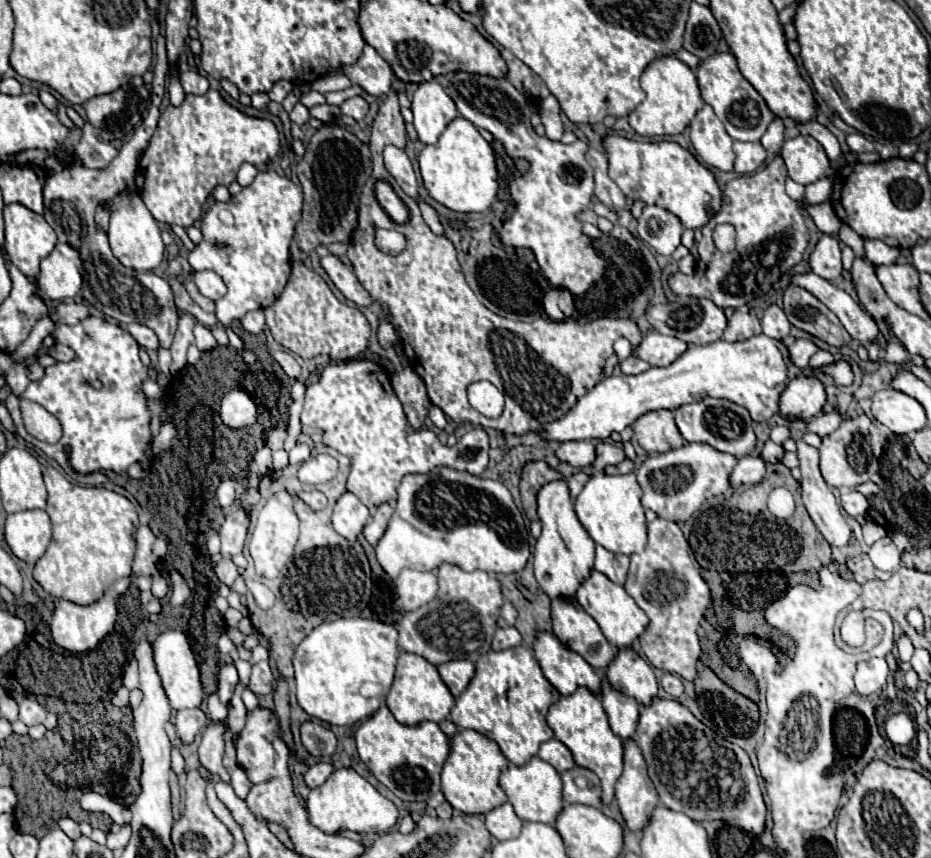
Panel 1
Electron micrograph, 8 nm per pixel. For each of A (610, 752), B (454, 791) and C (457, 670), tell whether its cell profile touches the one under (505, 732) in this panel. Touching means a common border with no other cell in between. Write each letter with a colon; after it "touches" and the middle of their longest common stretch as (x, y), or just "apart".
A: touches (546, 716)
B: touches (491, 740)
C: touches (469, 681)

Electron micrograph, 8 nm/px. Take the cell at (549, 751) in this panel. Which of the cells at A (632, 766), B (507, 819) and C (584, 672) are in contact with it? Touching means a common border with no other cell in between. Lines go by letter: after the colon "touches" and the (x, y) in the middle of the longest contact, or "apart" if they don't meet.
A: apart
B: apart
C: apart

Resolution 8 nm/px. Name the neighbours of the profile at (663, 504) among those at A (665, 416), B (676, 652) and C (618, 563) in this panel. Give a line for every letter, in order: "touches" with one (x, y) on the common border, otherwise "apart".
A: touches (666, 450)
B: touches (670, 520)
C: apart

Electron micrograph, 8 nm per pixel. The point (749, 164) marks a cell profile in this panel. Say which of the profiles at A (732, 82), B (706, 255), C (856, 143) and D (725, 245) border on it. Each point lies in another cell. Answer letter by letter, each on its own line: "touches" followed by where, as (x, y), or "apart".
A: touches (746, 141)
B: touches (760, 167)
C: apart
D: apart

